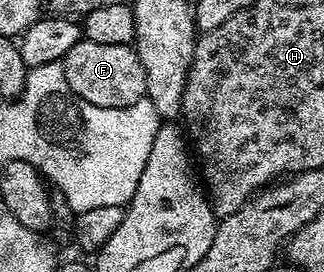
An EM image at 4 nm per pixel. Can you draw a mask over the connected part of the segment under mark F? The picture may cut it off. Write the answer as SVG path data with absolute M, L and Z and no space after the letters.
M82 38L66 53L62 63L70 90L82 98L86 98L86 102L90 102L94 106L125 108L126 106L134 106L134 102L145 99L146 70L142 70L142 62L138 58L135 47L102 46L102 42L90 42Z

